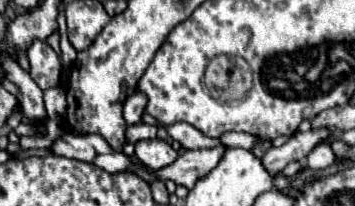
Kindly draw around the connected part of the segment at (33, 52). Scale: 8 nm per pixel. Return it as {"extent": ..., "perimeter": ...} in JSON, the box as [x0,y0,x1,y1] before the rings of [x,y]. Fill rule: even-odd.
{"extent":[28,39,60,91],"perimeter":[[[36,39],[28,47],[28,59],[30,59],[30,67],[32,67],[30,75],[32,75],[32,79],[38,83],[38,87],[42,91],[58,85],[60,59],[46,41]]]}

